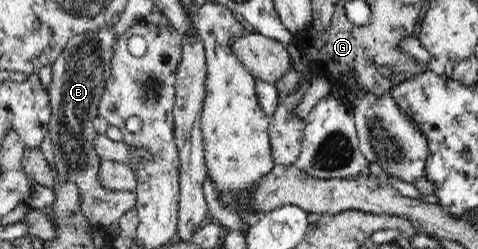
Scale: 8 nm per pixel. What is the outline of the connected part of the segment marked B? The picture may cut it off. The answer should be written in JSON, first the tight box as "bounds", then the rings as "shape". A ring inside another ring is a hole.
{"bounds":[47,23,135,230],"shape":[[[115,23],[100,27],[96,33],[86,31],[72,37],[52,65],[49,85],[52,117],[47,135],[53,145],[57,173],[77,187],[80,213],[97,230],[114,225],[128,209],[135,208],[135,191],[115,190],[102,184],[101,157],[94,148],[98,132],[94,130],[93,121],[100,116],[98,108],[106,80],[112,73],[114,47],[118,40]]]}

